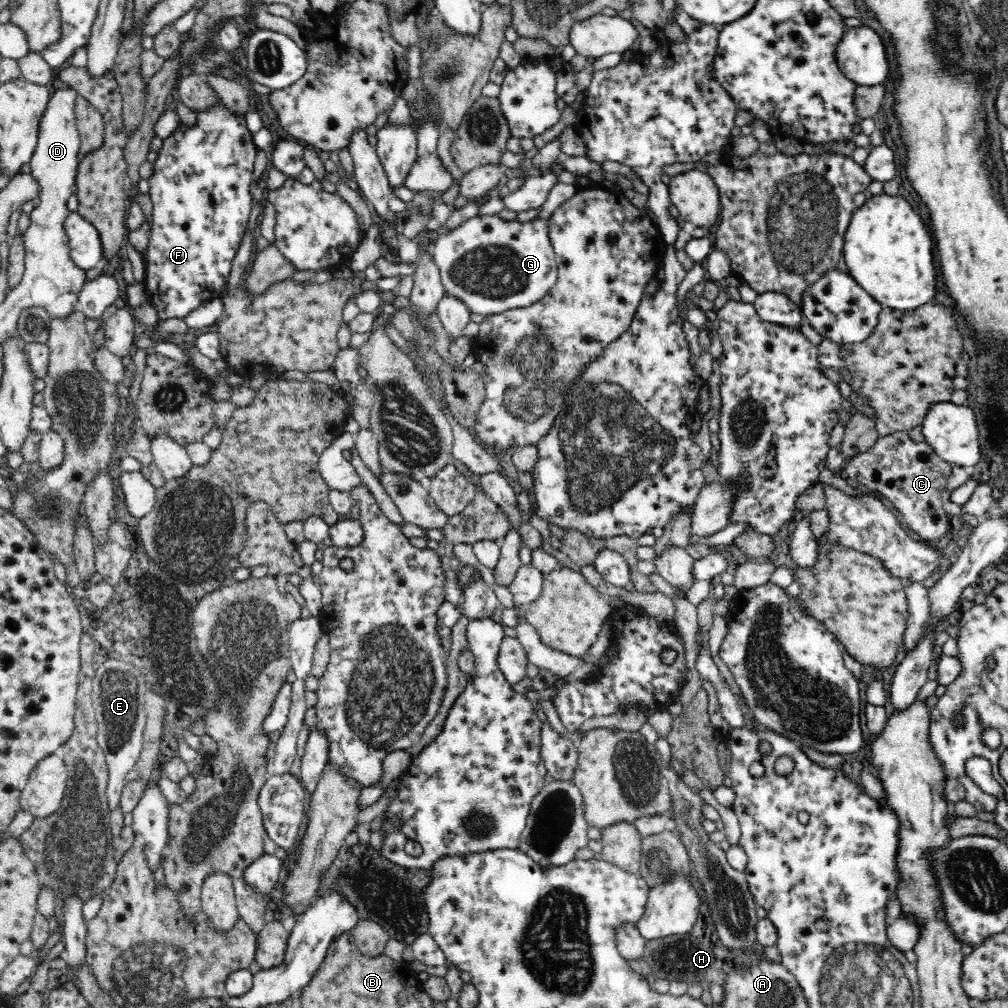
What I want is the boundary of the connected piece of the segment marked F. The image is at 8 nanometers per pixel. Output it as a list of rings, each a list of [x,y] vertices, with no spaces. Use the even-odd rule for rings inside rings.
[[[219,100],[216,104],[212,104],[210,108],[204,110],[194,110],[196,115],[196,124],[184,124],[179,122],[178,126],[172,131],[170,136],[164,138],[162,147],[158,150],[156,160],[152,162],[152,174],[148,177],[150,201],[152,201],[152,220],[149,242],[144,251],[142,251],[142,260],[146,266],[146,276],[143,286],[149,303],[156,309],[156,325],[152,326],[154,331],[159,328],[160,323],[170,318],[184,319],[190,312],[196,310],[200,306],[209,301],[222,298],[222,292],[226,287],[232,260],[240,248],[244,230],[246,230],[246,222],[250,216],[253,198],[250,196],[250,182],[252,182],[254,172],[254,157],[256,156],[257,146],[253,142],[253,133],[246,126],[245,115],[237,114],[233,109],[228,108]]]

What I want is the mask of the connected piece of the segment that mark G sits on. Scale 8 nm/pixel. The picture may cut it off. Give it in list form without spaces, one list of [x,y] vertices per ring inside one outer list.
[[[497,215],[469,218],[454,230],[436,237],[432,251],[445,292],[464,302],[472,313],[480,315],[496,315],[514,308],[531,307],[558,281],[558,261],[548,238],[548,223],[536,218],[526,223],[504,221]]]

